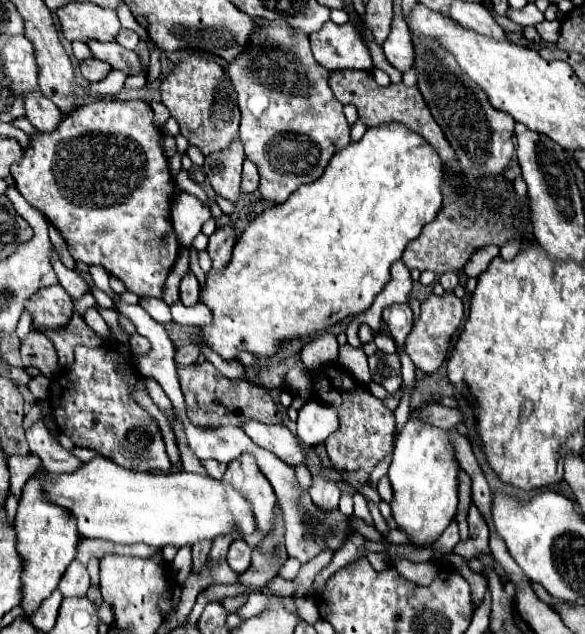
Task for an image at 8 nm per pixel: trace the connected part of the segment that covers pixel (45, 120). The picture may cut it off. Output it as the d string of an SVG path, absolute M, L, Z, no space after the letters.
M39 91L27 93L23 103L25 103L25 117L41 133L53 131L57 127L57 123L63 119L57 105L53 105L53 101L43 97Z

